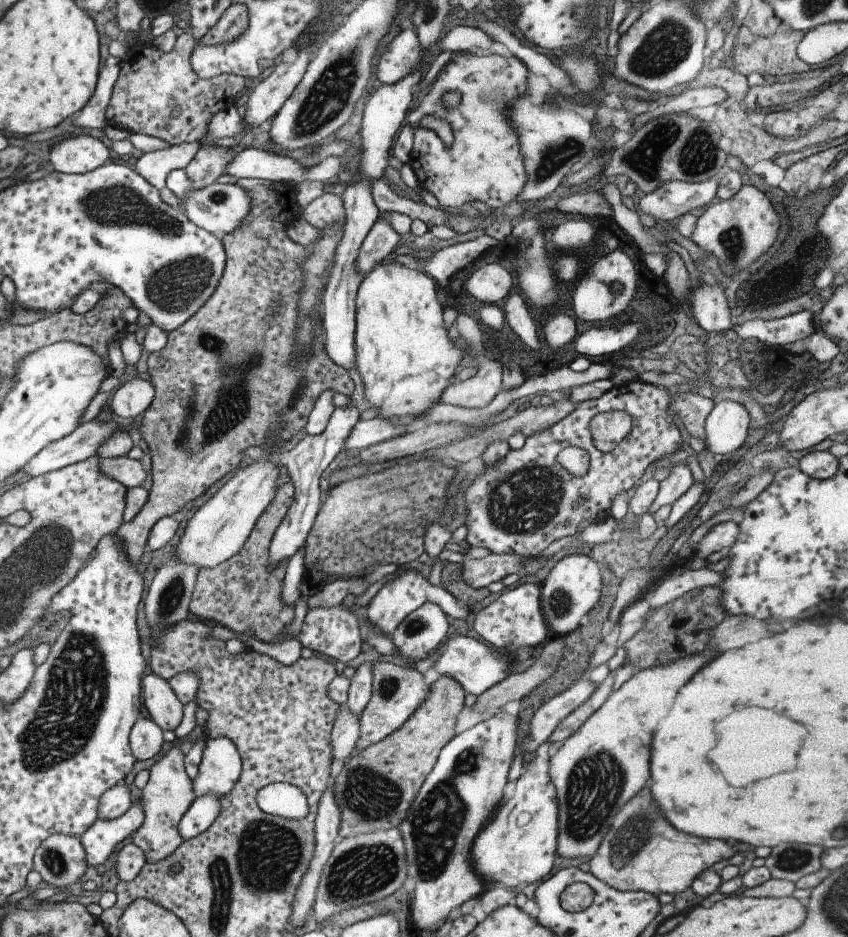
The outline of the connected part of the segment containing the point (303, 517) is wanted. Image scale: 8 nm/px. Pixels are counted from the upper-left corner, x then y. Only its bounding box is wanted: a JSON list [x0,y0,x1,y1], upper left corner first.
[269,400,359,570]

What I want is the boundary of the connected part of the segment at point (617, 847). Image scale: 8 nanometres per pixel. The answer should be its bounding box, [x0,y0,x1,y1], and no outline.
[589,788,736,896]

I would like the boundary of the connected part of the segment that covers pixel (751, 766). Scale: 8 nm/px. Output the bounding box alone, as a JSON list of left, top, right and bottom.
[708,716,806,786]

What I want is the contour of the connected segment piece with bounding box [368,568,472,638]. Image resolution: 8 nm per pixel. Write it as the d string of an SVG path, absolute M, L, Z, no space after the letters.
M410 568L406 574L394 578L394 580L388 582L377 592L368 606L368 622L374 631L391 638L393 632L406 616L413 613L417 608L420 608L426 601L435 602L448 616L452 616L452 618L458 618L458 620L460 618L466 618L472 606L459 601L446 589L433 586L428 582L428 579L424 578L424 574L426 575L426 571L424 570L418 572L418 570Z

